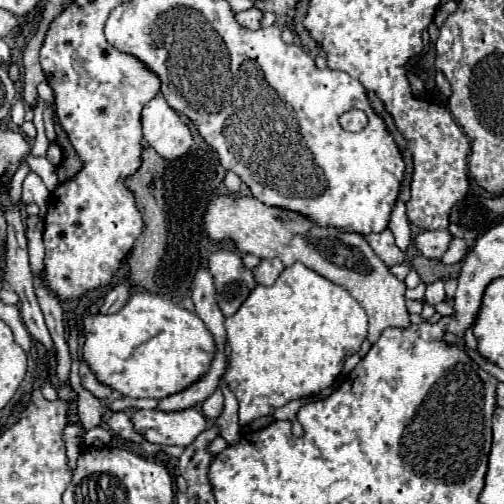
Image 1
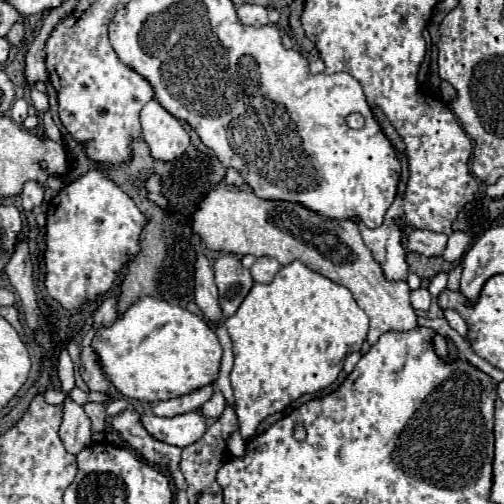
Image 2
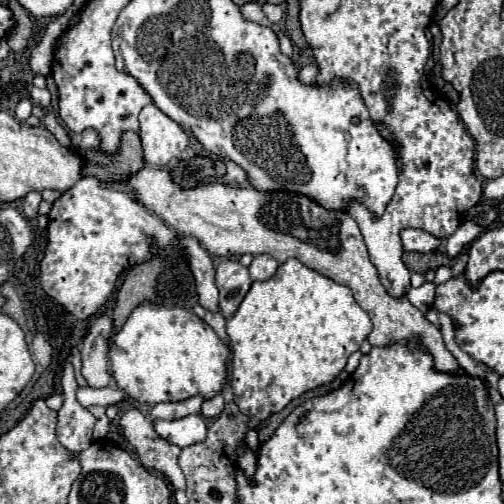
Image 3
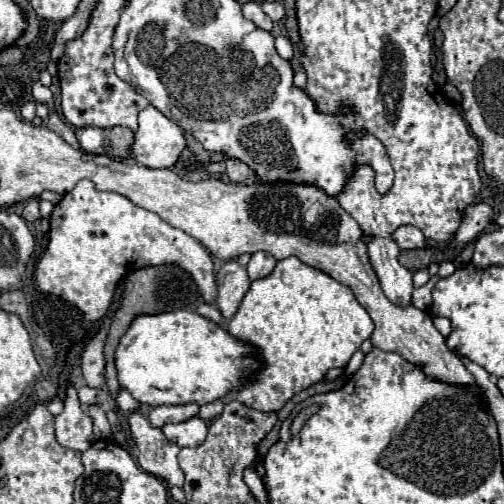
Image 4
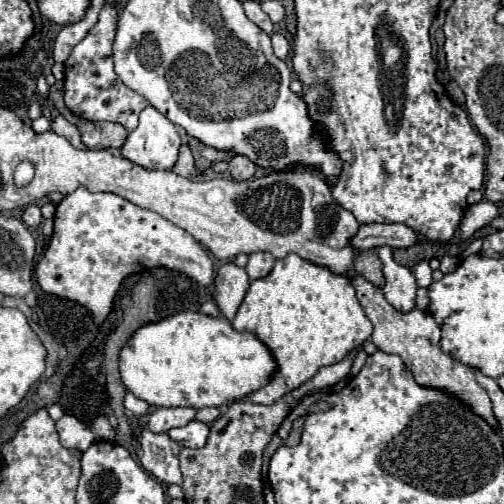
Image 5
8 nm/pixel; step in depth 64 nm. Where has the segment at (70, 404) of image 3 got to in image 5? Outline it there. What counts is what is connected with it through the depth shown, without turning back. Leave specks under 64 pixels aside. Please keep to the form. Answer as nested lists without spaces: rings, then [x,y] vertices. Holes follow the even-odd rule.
[[[66,414],[62,420],[56,422],[56,430],[60,434],[60,442],[64,448],[74,448],[84,452],[96,442],[96,436],[90,432],[90,428],[70,414]]]

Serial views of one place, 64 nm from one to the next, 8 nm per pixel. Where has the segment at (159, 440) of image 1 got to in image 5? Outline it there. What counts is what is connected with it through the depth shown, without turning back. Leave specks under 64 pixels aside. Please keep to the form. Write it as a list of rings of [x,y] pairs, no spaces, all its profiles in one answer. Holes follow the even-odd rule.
[[[192,420],[190,424],[182,426],[182,428],[174,428],[168,432],[168,436],[172,440],[176,440],[180,446],[188,446],[188,448],[202,448],[208,440],[208,426],[204,422]]]

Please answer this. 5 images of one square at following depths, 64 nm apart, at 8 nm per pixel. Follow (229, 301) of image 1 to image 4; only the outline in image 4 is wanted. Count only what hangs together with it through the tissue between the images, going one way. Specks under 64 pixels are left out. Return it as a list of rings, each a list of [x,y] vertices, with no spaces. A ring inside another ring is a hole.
[[[236,260],[222,264],[222,268],[216,274],[216,286],[218,286],[216,306],[220,308],[222,316],[230,320],[250,288],[250,278],[246,274],[246,268],[240,266]]]

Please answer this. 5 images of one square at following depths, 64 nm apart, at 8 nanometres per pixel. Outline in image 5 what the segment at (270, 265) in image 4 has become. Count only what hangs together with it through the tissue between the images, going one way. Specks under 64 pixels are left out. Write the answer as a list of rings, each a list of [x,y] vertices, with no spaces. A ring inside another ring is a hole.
[[[254,252],[248,256],[248,264],[246,264],[246,272],[250,276],[250,280],[256,278],[264,278],[270,274],[272,266],[274,266],[274,256],[270,252]]]

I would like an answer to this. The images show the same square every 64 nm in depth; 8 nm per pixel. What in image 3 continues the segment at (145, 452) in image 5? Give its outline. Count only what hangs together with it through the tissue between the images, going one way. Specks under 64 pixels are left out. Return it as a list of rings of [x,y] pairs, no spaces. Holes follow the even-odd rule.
[[[130,408],[122,414],[120,426],[124,430],[126,440],[136,448],[138,460],[144,468],[162,472],[174,488],[180,488],[180,490],[186,488],[184,474],[178,466],[180,448],[160,438],[154,430],[154,422],[148,416],[144,416],[136,408]]]

